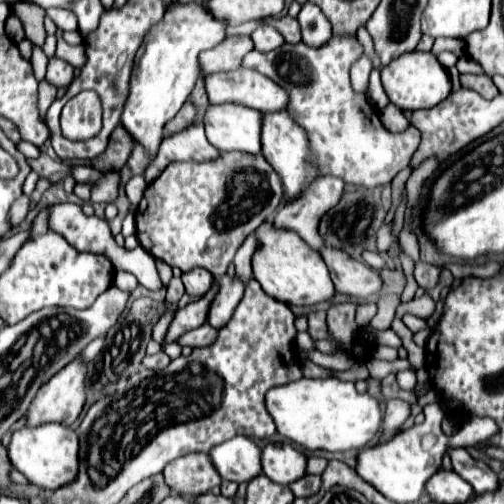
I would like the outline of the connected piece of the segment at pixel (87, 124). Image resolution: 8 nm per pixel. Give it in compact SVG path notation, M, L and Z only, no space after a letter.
M82 91L62 109L61 131L67 139L89 139L101 131L101 103L95 92Z

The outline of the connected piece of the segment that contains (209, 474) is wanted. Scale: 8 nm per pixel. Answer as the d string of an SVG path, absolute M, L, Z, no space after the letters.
M189 453L179 457L165 467L163 477L169 489L181 497L197 497L221 485L221 477L217 475L207 453Z

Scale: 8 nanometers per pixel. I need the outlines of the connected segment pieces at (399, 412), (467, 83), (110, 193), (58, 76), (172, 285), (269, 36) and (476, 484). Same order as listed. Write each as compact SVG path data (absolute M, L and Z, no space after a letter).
M401 399L387 401L385 421L383 421L383 433L381 433L379 441L377 441L377 445L393 439L403 429L403 423L407 421L409 415L411 415L411 405L407 401L401 401Z
M461 75L461 85L477 91L485 99L493 99L499 93L489 75Z
M107 173L99 183L91 187L91 203L111 203L117 197L119 173Z
M53 55L51 59L49 59L49 65L47 65L47 81L51 81L53 85L57 85L57 87L63 87L63 85L69 85L71 83L71 79L73 79L73 67L67 63L67 61L63 61L63 59L59 59L57 55Z
M173 277L173 279L169 281L169 285L167 285L167 301L169 301L169 303L177 303L183 293L185 293L185 287L183 287L181 277Z
M261 21L261 25L251 33L251 39L257 51L273 51L285 43L283 35L265 21Z
M451 449L449 457L453 461L453 469L457 475L461 475L471 487L483 495L483 493L495 493L499 489L499 477L493 469L489 469L487 463L473 459L467 449Z

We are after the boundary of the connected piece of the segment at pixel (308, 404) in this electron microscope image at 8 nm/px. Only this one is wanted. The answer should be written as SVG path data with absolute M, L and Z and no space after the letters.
M299 379L269 389L265 397L269 415L277 425L277 433L295 441L309 451L363 451L379 433L383 411L371 393L359 393L355 383L329 379Z

